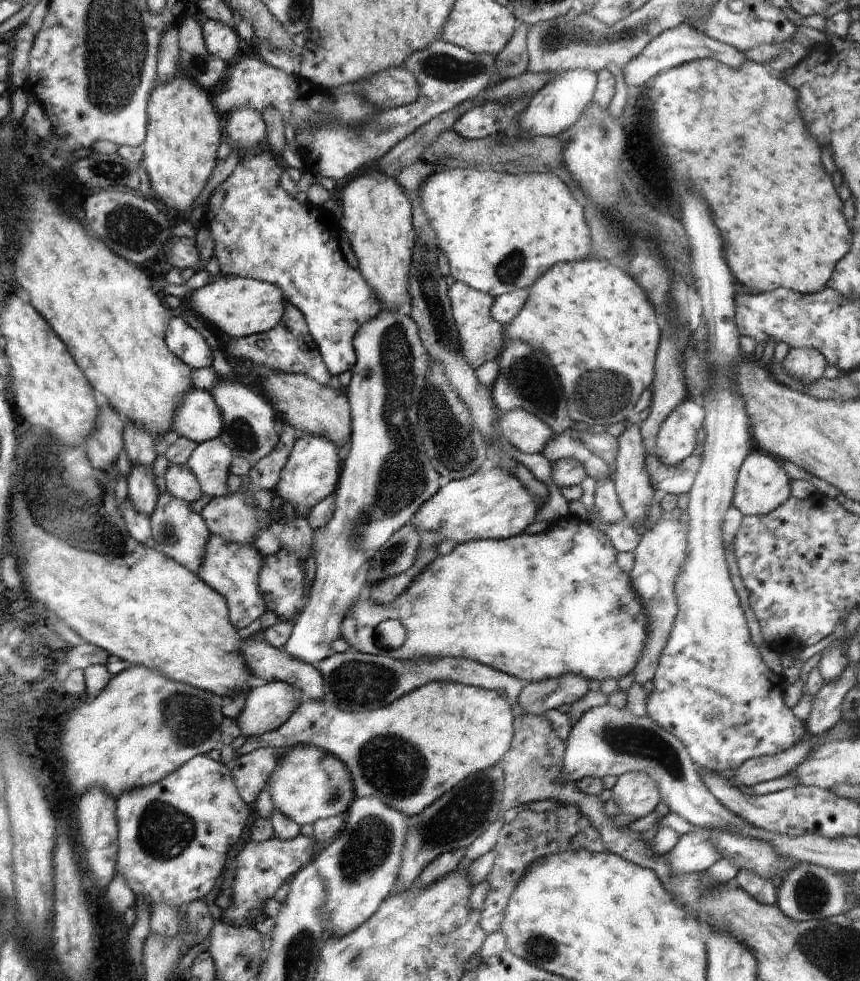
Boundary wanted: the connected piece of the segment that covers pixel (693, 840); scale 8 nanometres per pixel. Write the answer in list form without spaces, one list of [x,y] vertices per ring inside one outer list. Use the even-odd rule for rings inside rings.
[[[696,827],[680,837],[674,848],[666,853],[666,862],[672,876],[703,872],[722,859],[710,840],[710,834],[714,831],[706,827]]]

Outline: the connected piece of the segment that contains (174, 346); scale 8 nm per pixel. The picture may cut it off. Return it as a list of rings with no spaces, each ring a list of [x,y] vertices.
[[[180,313],[168,320],[164,340],[168,348],[191,369],[212,367],[212,350],[206,339],[191,328]]]

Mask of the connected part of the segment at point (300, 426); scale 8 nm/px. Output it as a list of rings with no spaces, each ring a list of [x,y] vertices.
[[[272,372],[265,378],[265,395],[277,416],[303,434],[316,434],[332,440],[341,447],[352,432],[351,410],[345,389],[318,384],[316,380],[302,374]]]

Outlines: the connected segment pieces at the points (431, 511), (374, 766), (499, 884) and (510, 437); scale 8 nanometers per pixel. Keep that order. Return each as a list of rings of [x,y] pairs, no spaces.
[[[484,462],[468,478],[443,482],[438,492],[422,504],[410,522],[420,533],[436,532],[444,541],[450,540],[456,545],[472,540],[500,540],[522,534],[536,522],[536,514],[542,505],[514,474]]]
[[[432,681],[399,699],[396,699],[393,703],[386,705],[385,707],[380,707],[374,710],[362,710],[362,712],[348,712],[346,710],[340,710],[336,708],[334,704],[329,703],[324,698],[320,700],[305,700],[298,705],[298,708],[294,711],[294,714],[280,726],[279,729],[274,730],[274,732],[266,732],[261,736],[250,736],[248,737],[240,748],[236,749],[234,752],[235,758],[242,756],[243,754],[248,754],[253,750],[260,747],[270,747],[280,752],[283,750],[290,749],[295,744],[296,745],[310,745],[316,748],[326,750],[327,753],[334,755],[339,758],[350,771],[350,776],[352,784],[354,786],[354,792],[356,797],[374,797],[382,802],[388,804],[392,808],[399,810],[406,814],[409,818],[413,815],[420,814],[427,806],[430,806],[438,797],[442,796],[445,792],[452,790],[453,786],[456,786],[459,782],[462,782],[468,776],[476,775],[477,773],[484,772],[488,768],[492,768],[494,764],[498,764],[503,756],[508,752],[511,746],[513,736],[513,714],[511,706],[504,700],[496,691],[490,689],[483,689],[474,685],[465,685],[464,683],[451,683],[444,681]]]
[[[558,804],[556,808],[537,813],[525,807],[510,823],[502,826],[498,832],[496,845],[490,852],[494,857],[494,866],[487,876],[488,892],[484,900],[483,908],[478,919],[480,928],[485,936],[500,931],[500,924],[504,920],[505,908],[518,878],[534,864],[538,858],[548,854],[560,854],[574,850],[586,850],[590,854],[604,852],[605,846],[598,829],[579,810],[571,809],[564,804]]]
[[[525,410],[503,411],[498,419],[502,437],[523,453],[540,454],[554,436],[550,426]]]

